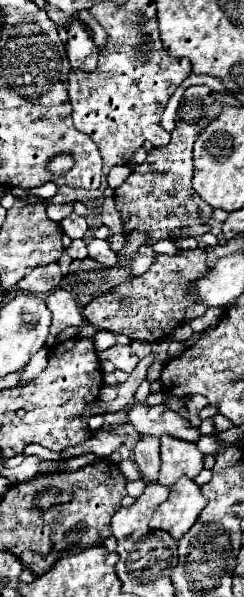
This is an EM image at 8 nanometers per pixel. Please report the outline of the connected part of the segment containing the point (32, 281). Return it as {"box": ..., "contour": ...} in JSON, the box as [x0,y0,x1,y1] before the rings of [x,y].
{"box":[18,264,62,294],"contour":[[[50,264],[50,266],[34,268],[32,274],[28,274],[26,278],[22,278],[22,282],[18,282],[18,288],[24,292],[32,292],[32,294],[46,294],[58,288],[60,282],[62,282],[60,266]]]}

